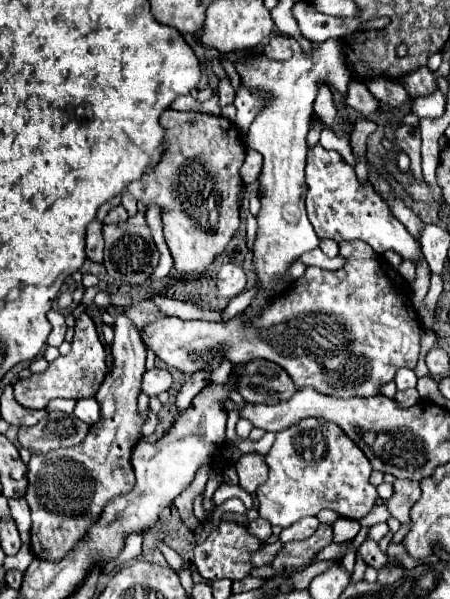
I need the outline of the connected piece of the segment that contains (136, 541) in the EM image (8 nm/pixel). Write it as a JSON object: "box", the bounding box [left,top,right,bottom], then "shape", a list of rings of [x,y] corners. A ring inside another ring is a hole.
{"box":[105,534,141,574],"shape":[[[133,534],[133,536],[127,536],[127,540],[125,540],[125,548],[123,548],[123,552],[113,560],[113,562],[109,562],[107,566],[105,566],[105,574],[109,574],[115,566],[119,566],[119,564],[123,564],[123,562],[131,562],[131,560],[135,560],[139,554],[141,554],[141,536],[139,534]]]}

